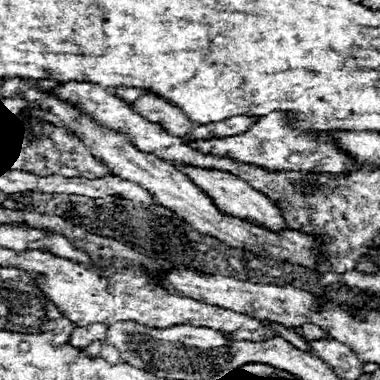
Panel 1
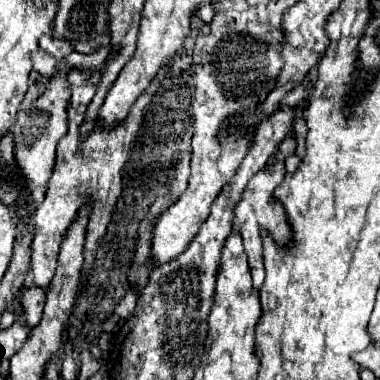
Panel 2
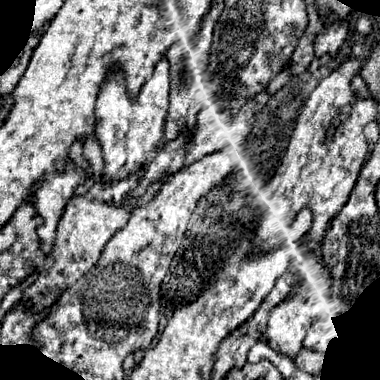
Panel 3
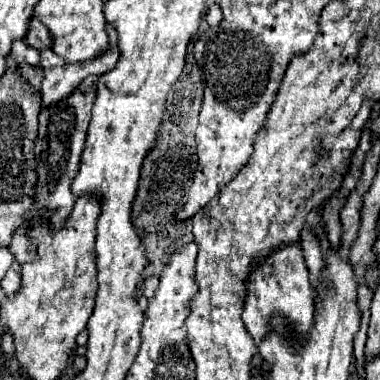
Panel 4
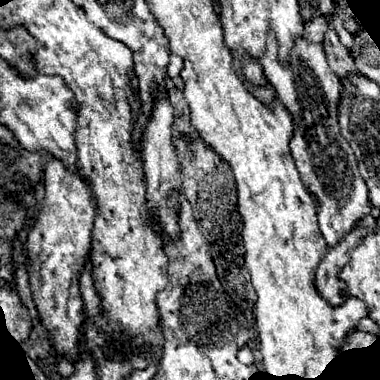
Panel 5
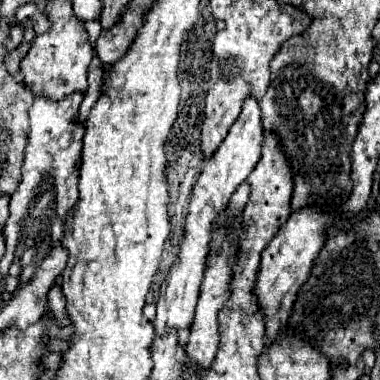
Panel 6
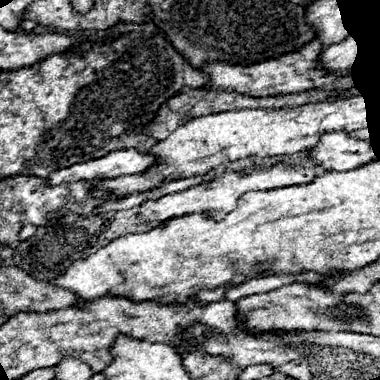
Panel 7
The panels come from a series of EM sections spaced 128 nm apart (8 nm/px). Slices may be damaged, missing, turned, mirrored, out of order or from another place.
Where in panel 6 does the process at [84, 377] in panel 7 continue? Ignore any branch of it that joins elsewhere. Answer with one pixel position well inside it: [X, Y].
[86, 8]

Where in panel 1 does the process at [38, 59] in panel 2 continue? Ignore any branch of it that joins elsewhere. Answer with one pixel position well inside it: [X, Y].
[80, 337]

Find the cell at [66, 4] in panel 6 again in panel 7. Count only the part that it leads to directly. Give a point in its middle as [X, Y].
[156, 371]

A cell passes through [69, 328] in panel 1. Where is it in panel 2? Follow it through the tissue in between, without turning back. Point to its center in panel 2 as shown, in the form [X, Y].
[56, 48]

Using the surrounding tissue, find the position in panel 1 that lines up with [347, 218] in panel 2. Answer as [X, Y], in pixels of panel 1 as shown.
[207, 31]

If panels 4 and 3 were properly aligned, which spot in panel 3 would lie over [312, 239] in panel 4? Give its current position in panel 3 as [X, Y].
[87, 117]

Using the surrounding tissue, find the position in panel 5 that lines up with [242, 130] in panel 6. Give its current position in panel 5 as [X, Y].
[172, 267]

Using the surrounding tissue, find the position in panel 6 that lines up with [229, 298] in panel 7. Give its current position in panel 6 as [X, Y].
[76, 181]

